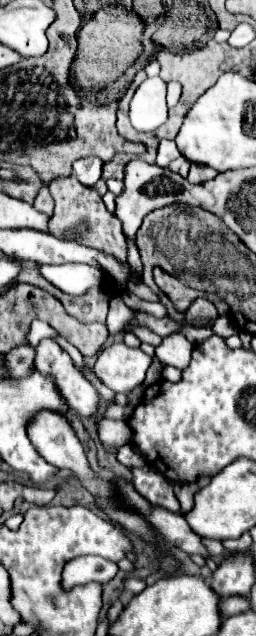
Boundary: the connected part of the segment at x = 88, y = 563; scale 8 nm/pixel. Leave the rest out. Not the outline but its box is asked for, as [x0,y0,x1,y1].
[62,556,118,590]

